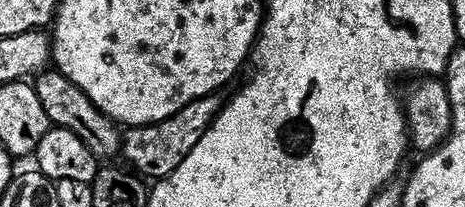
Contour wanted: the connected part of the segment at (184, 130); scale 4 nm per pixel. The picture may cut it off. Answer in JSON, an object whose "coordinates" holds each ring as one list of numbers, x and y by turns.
{"coordinates":[[218,94,201,96,160,122,127,127,122,132,121,159,126,159,125,163,143,177,165,178,172,170,176,170,176,166,180,166,180,162,184,162,188,150,196,146,200,134,204,134,204,130,212,123,216,113,222,109,224,100,220,97]]}

